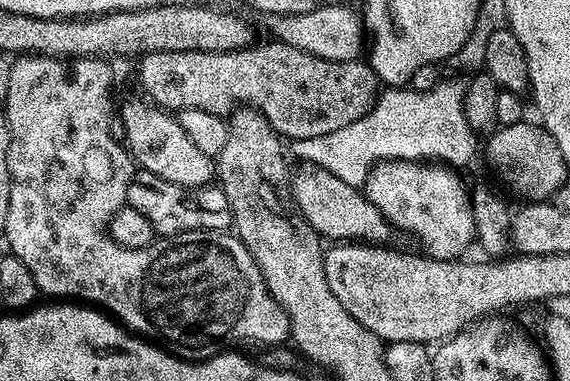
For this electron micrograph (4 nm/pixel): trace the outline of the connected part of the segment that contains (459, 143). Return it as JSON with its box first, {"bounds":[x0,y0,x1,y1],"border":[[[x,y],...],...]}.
{"bounds":[291,78,478,186],"border":[[[445,78],[426,92],[414,92],[408,86],[386,87],[366,116],[351,122],[351,126],[343,126],[343,130],[331,134],[292,141],[291,148],[295,155],[302,156],[302,161],[319,166],[354,186],[364,185],[369,169],[378,160],[429,160],[433,152],[441,158],[454,156],[457,160],[476,152],[478,155],[478,137],[467,126],[463,110],[465,85],[464,79]]]}

